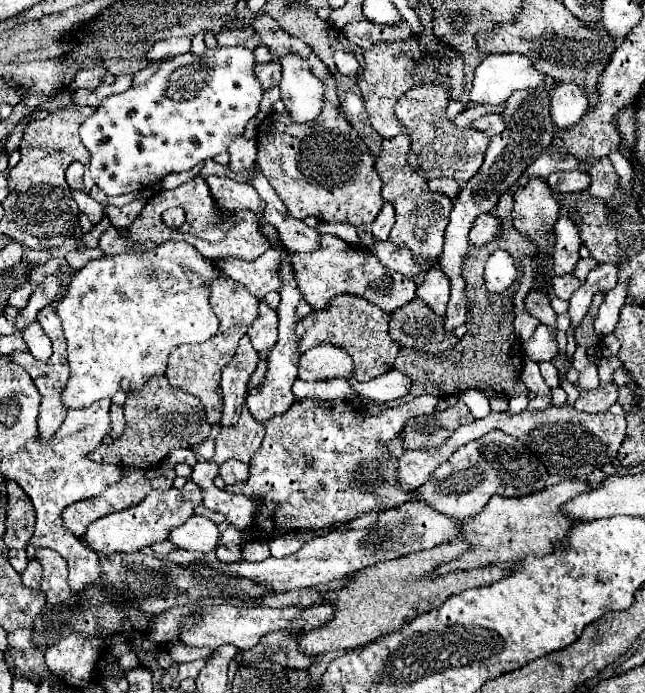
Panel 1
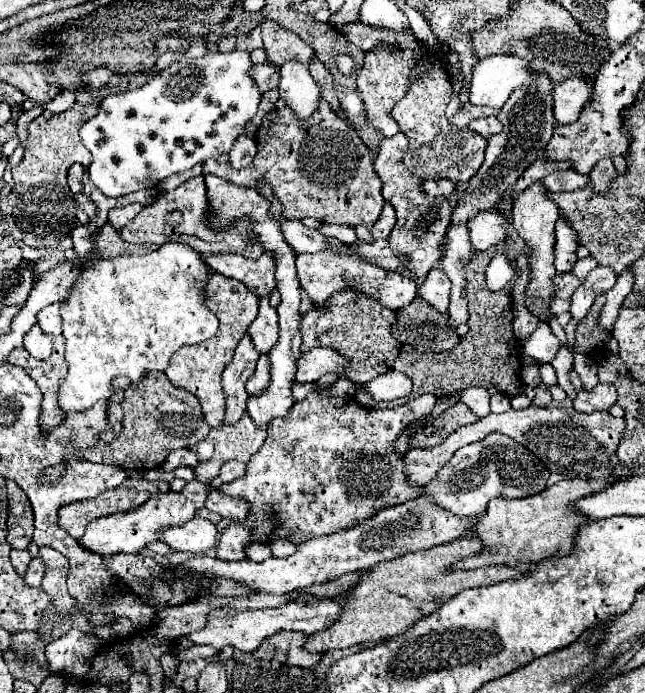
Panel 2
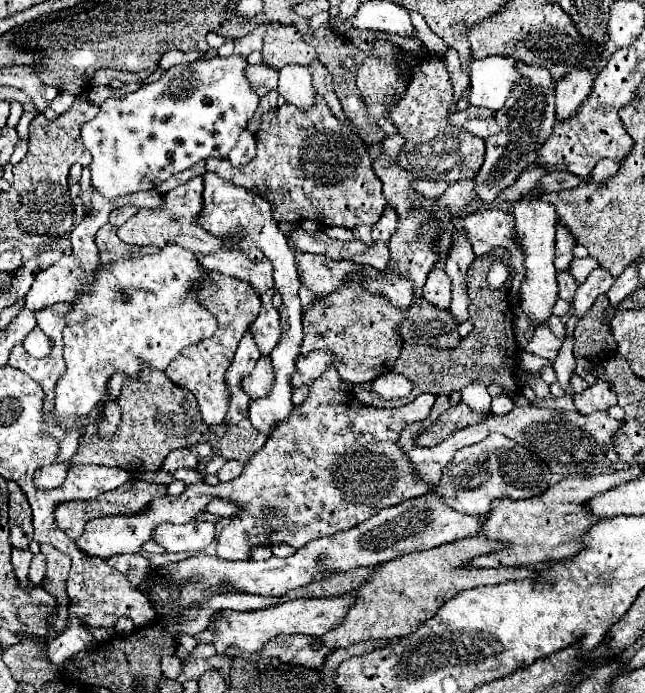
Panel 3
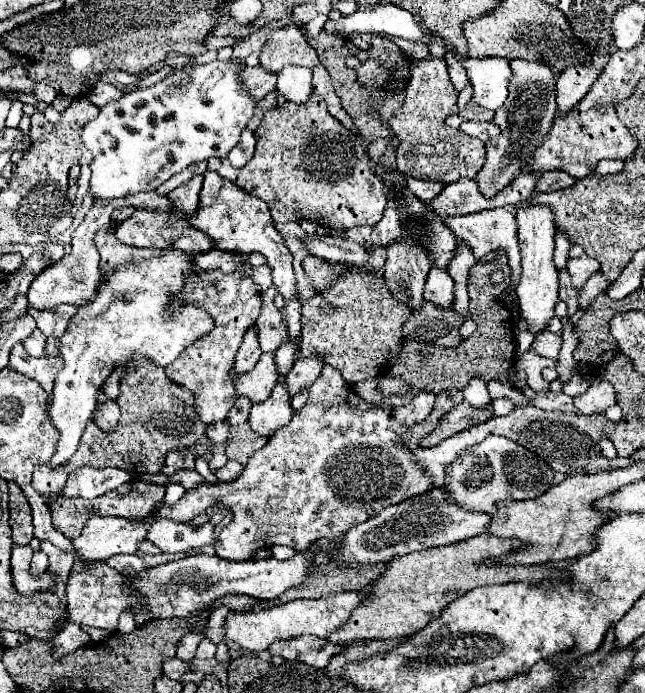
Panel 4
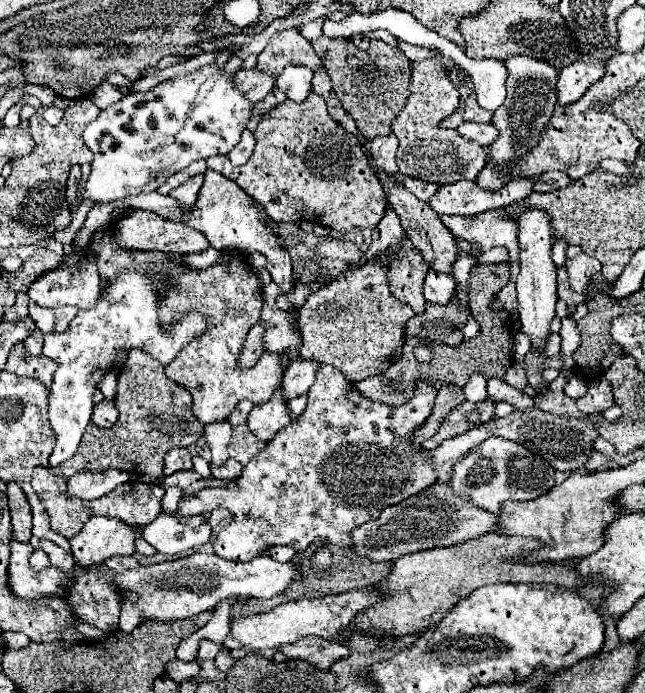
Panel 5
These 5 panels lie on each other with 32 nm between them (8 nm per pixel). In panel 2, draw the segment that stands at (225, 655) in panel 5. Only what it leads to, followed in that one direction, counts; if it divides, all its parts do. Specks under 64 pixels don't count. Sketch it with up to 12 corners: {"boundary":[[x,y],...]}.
{"boundary":[[332,598],[280,608],[214,608],[192,644],[252,652],[274,632],[314,634],[340,614]]}

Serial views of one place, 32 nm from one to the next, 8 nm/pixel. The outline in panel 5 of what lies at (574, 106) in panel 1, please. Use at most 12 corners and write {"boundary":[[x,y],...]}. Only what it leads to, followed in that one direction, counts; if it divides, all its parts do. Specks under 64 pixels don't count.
{"boundary":[[574,62],[558,78],[558,104],[574,104],[604,66]]}

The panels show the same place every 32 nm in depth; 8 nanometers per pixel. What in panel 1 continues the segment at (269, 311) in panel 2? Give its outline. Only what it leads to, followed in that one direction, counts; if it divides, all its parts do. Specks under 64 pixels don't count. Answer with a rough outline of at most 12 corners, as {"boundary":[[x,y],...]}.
{"boundary":[[260,302],[248,328],[256,352],[278,340],[278,314]]}

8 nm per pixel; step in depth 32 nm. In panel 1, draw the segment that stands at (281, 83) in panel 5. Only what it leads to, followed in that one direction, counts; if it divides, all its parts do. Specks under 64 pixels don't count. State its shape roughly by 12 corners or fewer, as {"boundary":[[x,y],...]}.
{"boundary":[[282,66],[282,102],[298,124],[320,116],[326,84]]}

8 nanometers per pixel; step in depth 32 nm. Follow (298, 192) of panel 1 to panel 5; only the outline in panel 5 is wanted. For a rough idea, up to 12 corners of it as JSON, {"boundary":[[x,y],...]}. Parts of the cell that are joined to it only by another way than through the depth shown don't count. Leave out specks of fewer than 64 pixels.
{"boundary":[[324,98],[262,116],[254,154],[208,168],[274,222],[342,234],[388,204]]}

